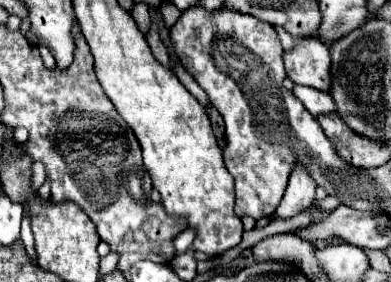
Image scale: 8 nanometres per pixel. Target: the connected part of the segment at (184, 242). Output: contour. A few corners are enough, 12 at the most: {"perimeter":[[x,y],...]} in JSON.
{"perimeter":[[188,228],[174,238],[176,254],[180,255],[192,244],[196,232]]}

